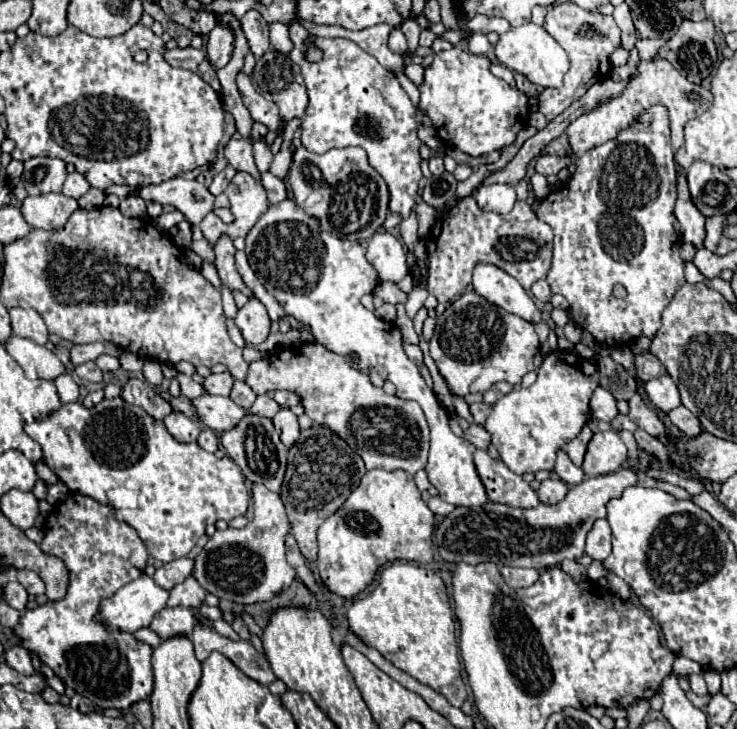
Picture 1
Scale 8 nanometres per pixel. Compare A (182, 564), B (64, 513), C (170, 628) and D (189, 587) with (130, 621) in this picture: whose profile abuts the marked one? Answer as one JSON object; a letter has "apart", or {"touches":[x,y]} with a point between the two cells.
{"A":{"touches":[158,584]},"B":{"touches":[111,596]},"C":{"touches":[156,614]},"D":{"touches":[168,597]}}

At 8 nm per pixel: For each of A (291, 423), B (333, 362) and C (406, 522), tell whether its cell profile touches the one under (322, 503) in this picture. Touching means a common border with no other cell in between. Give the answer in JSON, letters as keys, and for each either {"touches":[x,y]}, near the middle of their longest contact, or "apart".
{"A":{"touches":[295,440]},"B":{"touches":[344,440]},"C":{"touches":[333,514]}}

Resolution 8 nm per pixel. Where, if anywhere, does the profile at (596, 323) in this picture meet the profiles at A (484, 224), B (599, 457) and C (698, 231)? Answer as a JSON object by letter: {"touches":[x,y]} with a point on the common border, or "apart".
{"A":{"touches":[552,240]},"B":"apart","C":{"touches":[677,196]}}

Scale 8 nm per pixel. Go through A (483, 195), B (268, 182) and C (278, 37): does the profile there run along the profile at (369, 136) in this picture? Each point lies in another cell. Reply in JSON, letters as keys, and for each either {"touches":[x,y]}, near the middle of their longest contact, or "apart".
{"A":"apart","B":"apart","C":{"touches":[289,39]}}

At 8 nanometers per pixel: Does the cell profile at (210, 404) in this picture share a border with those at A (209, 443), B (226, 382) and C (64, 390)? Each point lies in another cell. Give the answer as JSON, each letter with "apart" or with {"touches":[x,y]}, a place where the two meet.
{"A":{"touches":[211,429]},"B":{"touches":[218,394]},"C":"apart"}

